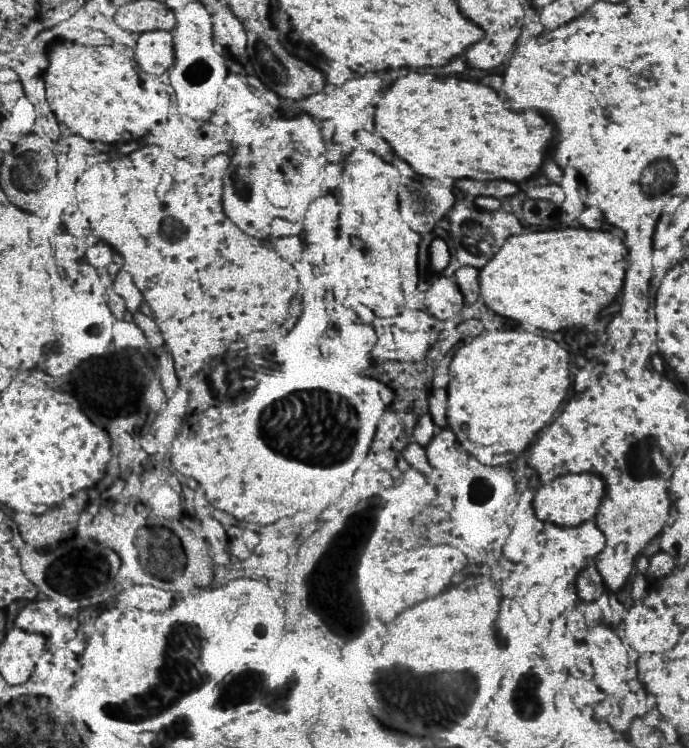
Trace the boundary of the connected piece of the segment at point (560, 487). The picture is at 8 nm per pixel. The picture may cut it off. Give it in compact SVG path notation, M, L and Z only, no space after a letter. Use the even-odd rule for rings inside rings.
M567 473L559 475L547 485L541 485L533 495L533 513L541 523L553 523L559 527L577 527L595 517L603 499L603 481L591 473Z

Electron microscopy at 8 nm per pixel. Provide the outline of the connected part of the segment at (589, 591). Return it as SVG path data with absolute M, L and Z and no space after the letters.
M585 567L577 575L577 597L581 601L595 601L599 595L605 593L605 585L601 575L595 567Z

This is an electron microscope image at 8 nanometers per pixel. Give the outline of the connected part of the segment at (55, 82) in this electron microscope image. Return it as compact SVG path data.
M55 39L45 49L47 67L45 67L45 89L47 89L47 105L55 113L57 121L71 129L71 133L85 137L89 141L105 141L105 143L117 143L117 141L131 141L145 133L149 133L149 121L147 115L151 111L143 87L135 69L135 63L127 57L123 57L115 47L111 45L81 45L67 39Z

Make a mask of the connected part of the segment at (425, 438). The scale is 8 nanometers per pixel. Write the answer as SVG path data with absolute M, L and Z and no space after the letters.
M423 415L421 421L417 423L417 427L413 429L413 441L415 441L417 445L425 447L425 445L429 443L429 439L431 439L431 435L433 435L435 431L437 431L437 427L431 423L429 415Z

